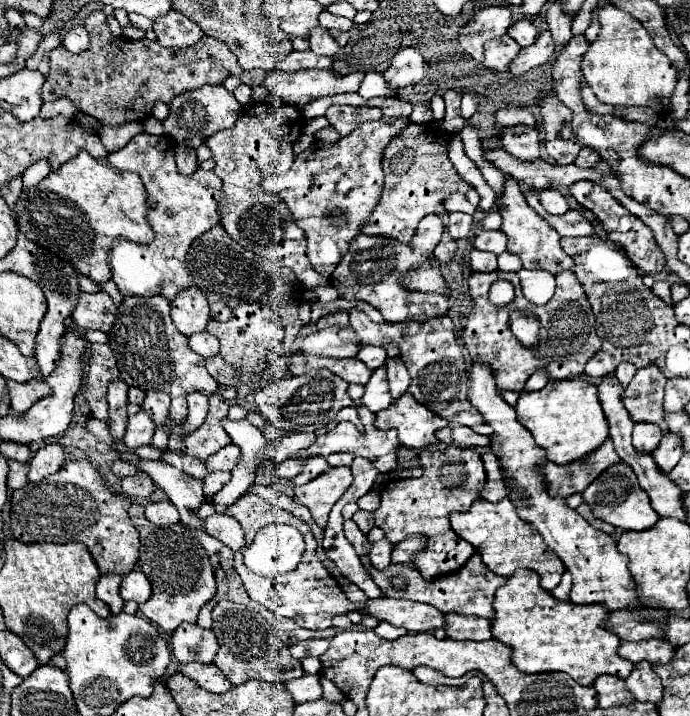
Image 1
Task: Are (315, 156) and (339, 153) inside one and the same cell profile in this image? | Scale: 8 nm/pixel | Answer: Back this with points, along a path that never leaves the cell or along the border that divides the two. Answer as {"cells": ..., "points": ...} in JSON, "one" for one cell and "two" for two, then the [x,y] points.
{"cells":"one","points":[[327,152]]}

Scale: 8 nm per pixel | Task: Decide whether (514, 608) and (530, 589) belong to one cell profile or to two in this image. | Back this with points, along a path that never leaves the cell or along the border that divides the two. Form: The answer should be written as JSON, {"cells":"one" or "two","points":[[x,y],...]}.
{"cells":"one","points":[[518,596]]}

